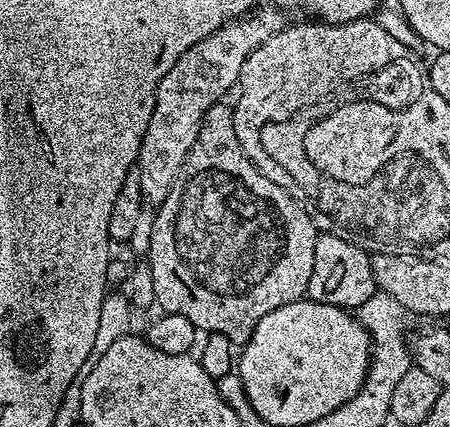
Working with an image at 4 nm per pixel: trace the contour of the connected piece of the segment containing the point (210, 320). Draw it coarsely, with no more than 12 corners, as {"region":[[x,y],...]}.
{"region":[[213,104],[155,212],[151,291],[249,341],[317,224]]}

